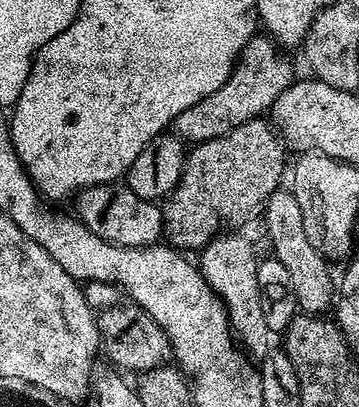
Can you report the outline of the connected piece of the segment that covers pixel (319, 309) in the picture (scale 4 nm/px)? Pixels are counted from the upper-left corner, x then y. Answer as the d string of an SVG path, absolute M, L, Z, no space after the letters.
M276 191L267 200L267 207L261 214L261 221L267 224L267 237L271 240L274 260L285 263L293 283L295 304L304 314L323 315L333 305L333 277L327 270L328 258L309 243L309 235L305 235L305 219L301 215L301 203L297 203L294 192Z

